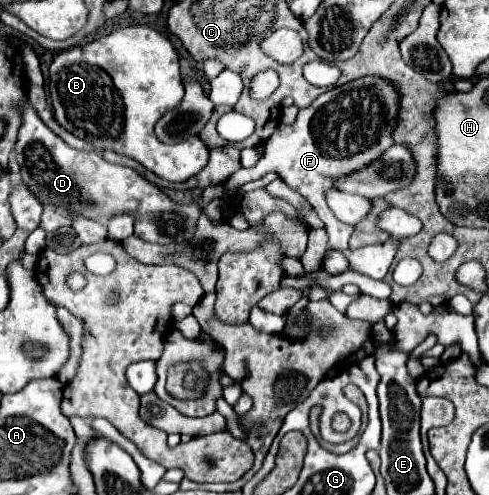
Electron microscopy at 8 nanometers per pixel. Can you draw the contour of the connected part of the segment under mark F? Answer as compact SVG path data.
M366 75L346 85L334 87L322 93L312 105L298 111L292 125L278 125L278 129L264 143L262 159L252 169L236 171L224 187L236 189L248 181L254 181L266 173L278 173L292 189L304 195L310 205L316 209L318 217L324 221L330 235L330 247L340 249L350 261L352 269L368 275L372 279L382 279L394 260L399 240L416 235L422 229L421 221L402 209L386 209L380 213L380 229L388 231L390 238L383 244L362 247L351 251L348 239L354 231L354 225L346 225L334 217L326 203L326 193L334 189L338 177L356 173L384 155L388 147L394 145L392 131L398 125L400 111L400 93L388 79Z

